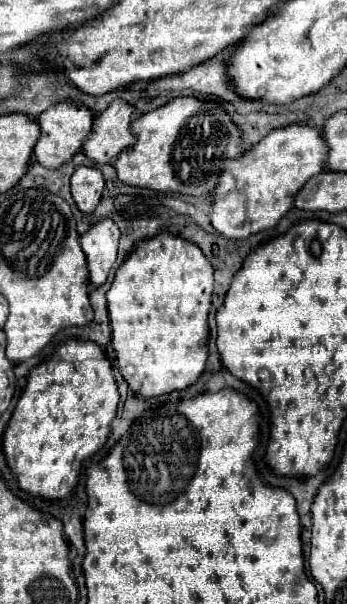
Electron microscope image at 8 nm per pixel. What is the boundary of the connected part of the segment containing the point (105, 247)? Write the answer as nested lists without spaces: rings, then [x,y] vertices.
[[[101,218],[81,236],[81,248],[87,256],[89,264],[89,280],[95,286],[107,282],[107,276],[117,258],[117,242],[119,242],[119,228],[111,218]]]

